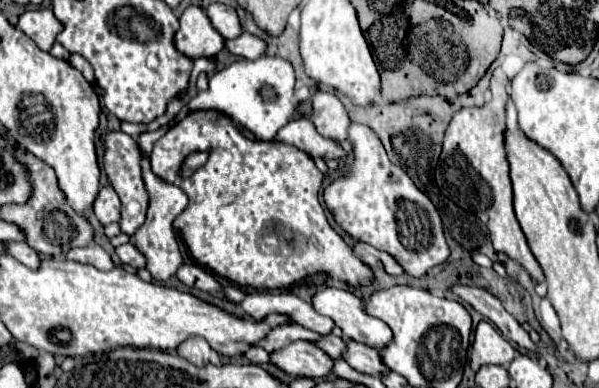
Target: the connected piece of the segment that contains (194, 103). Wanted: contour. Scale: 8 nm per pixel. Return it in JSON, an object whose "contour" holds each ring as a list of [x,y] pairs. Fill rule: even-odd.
{"contour":[[[261,56],[257,60],[237,60],[231,66],[215,72],[209,78],[207,90],[199,90],[197,96],[191,98],[181,108],[181,112],[175,116],[170,124],[162,126],[153,132],[139,134],[137,143],[141,153],[145,157],[149,157],[154,143],[193,110],[217,110],[217,112],[223,112],[229,118],[233,118],[237,124],[241,124],[243,128],[253,132],[257,140],[273,140],[275,134],[279,132],[279,128],[283,128],[291,120],[291,116],[295,112],[297,104],[293,100],[293,86],[295,86],[295,74],[293,74],[293,66],[287,60],[269,58],[269,56]],[[263,88],[269,88],[273,92],[273,96],[271,98],[263,98],[261,96]]]}

